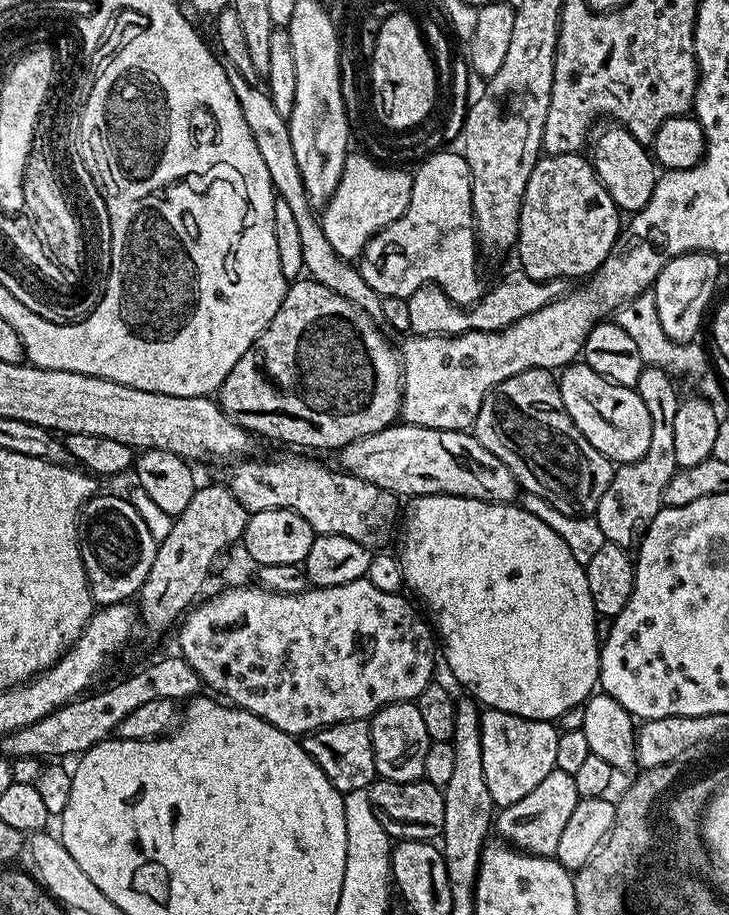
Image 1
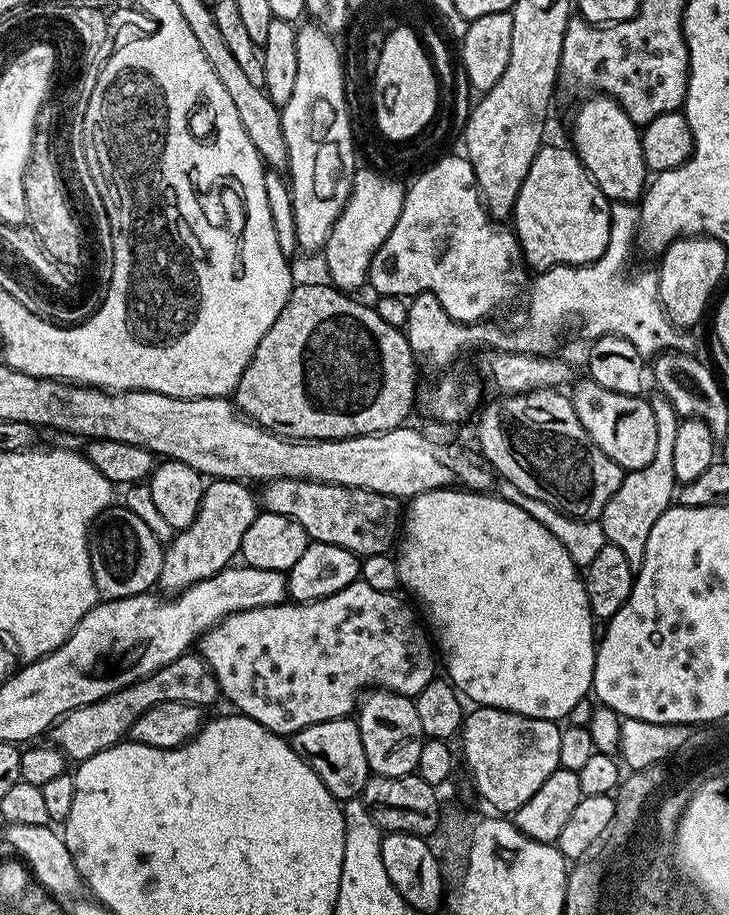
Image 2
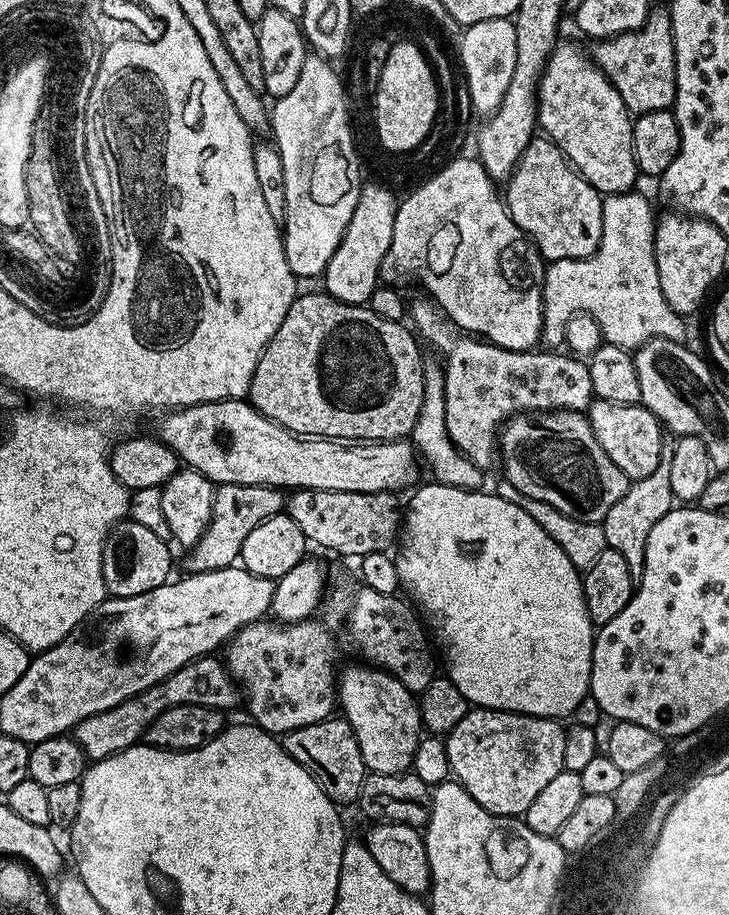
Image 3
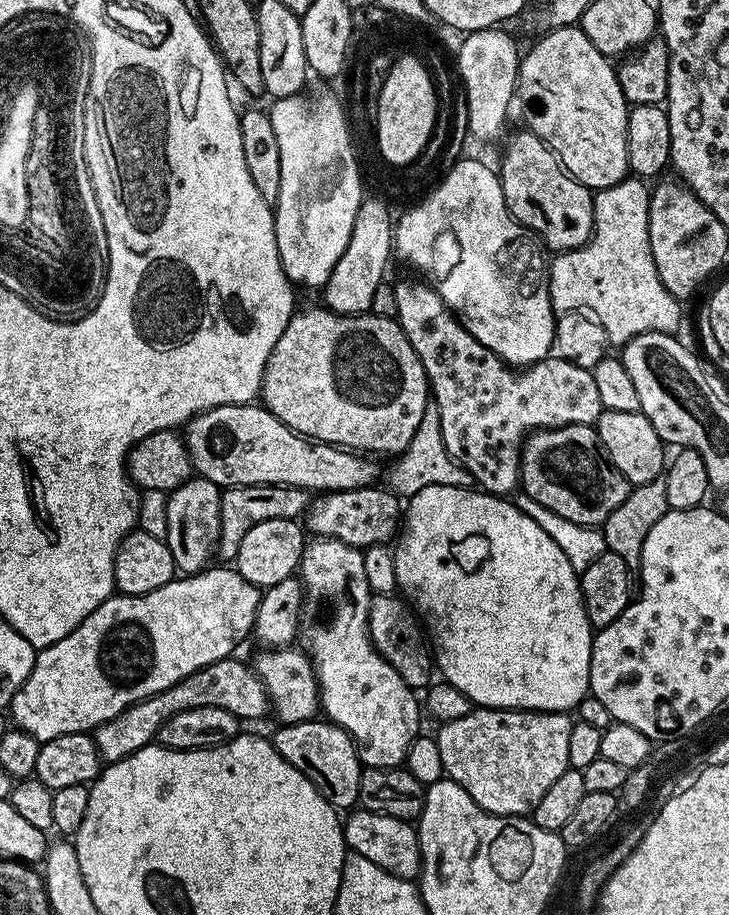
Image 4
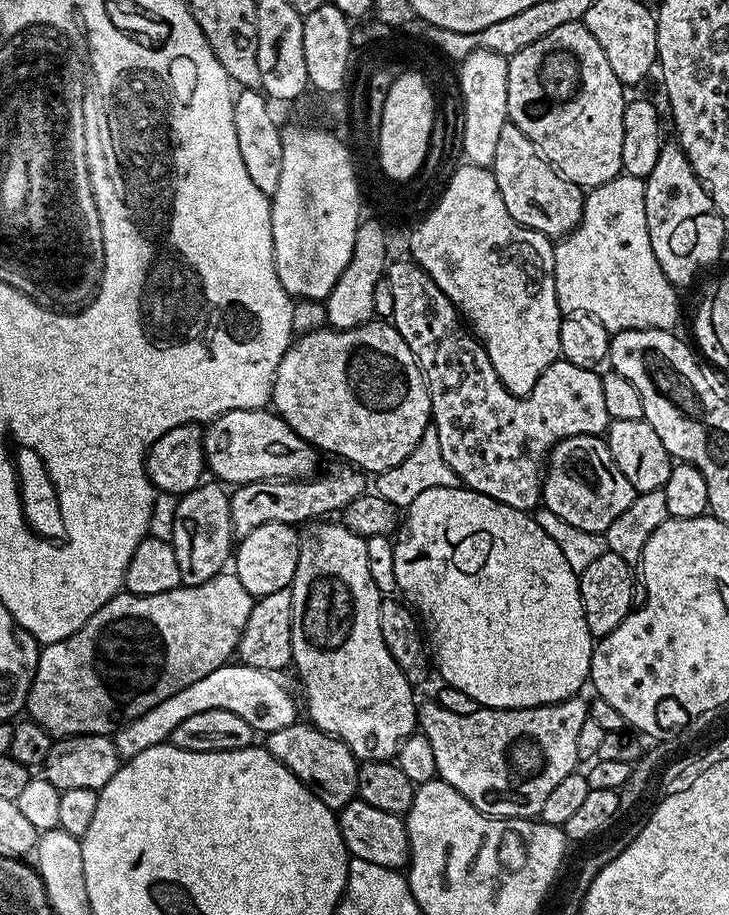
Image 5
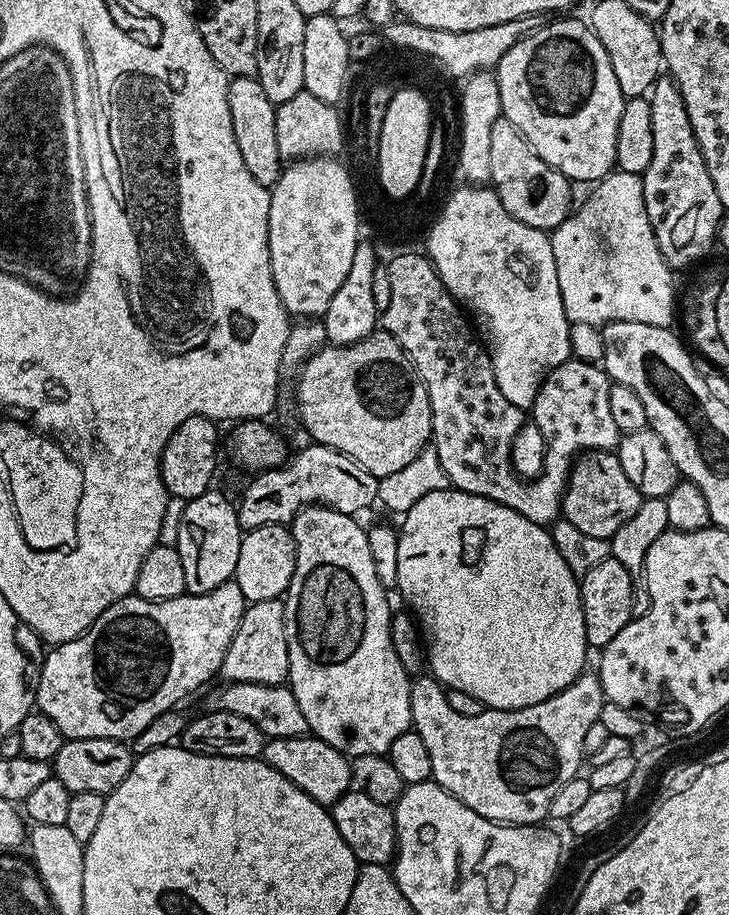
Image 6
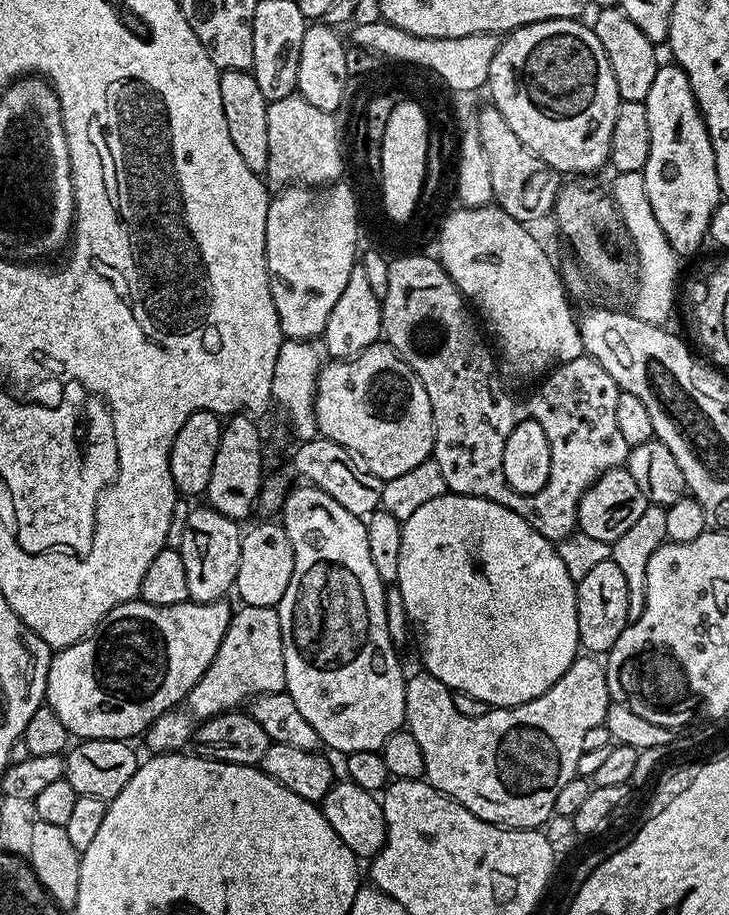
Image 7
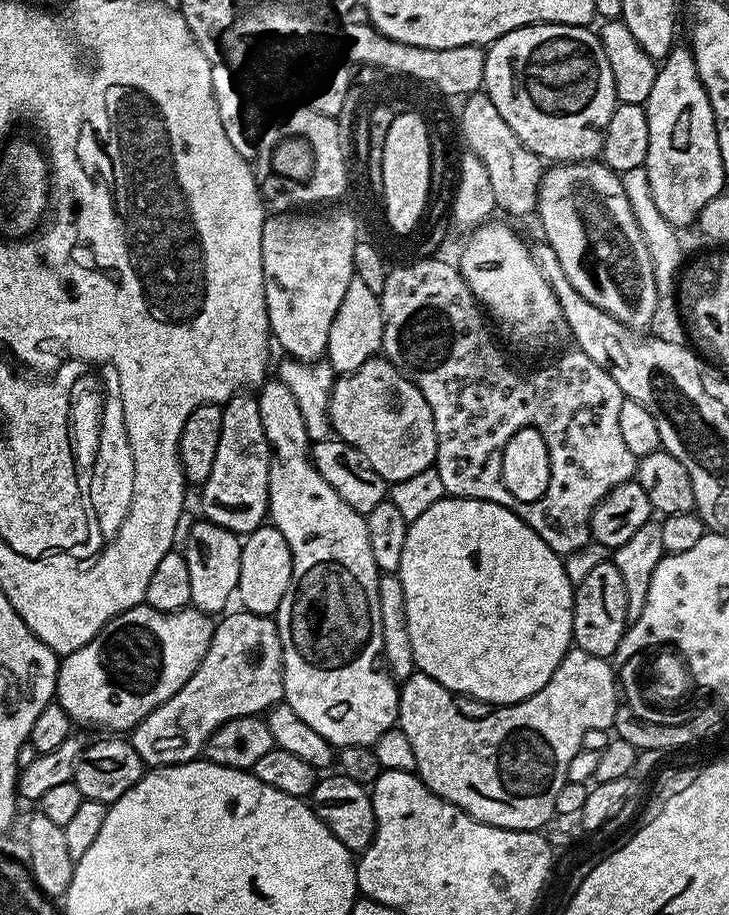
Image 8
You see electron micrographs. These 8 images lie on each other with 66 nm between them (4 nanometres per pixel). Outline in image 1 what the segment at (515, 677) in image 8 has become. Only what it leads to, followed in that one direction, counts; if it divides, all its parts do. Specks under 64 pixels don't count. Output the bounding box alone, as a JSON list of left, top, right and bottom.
[398,496,601,721]

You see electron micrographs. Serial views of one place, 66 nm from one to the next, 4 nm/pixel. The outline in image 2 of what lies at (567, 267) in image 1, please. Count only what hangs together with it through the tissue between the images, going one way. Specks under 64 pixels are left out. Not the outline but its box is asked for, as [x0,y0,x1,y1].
[511,142,612,270]

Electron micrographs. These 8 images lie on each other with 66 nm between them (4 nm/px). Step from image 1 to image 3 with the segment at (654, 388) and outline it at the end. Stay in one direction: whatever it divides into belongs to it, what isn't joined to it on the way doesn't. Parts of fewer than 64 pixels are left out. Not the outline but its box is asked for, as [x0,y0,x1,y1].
[602,446,674,582]

